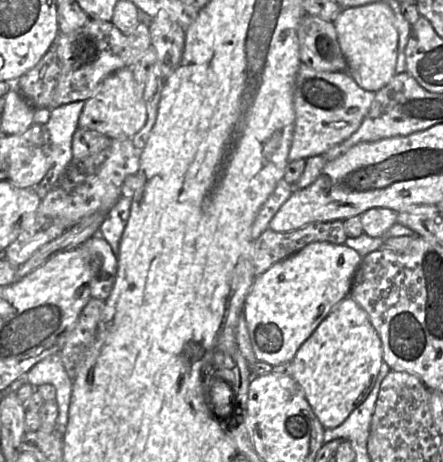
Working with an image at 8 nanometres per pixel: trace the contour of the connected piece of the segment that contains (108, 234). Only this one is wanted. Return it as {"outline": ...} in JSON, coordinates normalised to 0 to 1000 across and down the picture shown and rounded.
{"outline":[[[273,426],[269,435],[262,439],[262,444],[242,463],[235,481],[223,494],[223,502],[219,504],[219,511],[233,513],[251,532],[253,543],[264,558],[264,565],[269,554],[271,519],[293,465],[293,450],[296,450],[296,431]]]}

